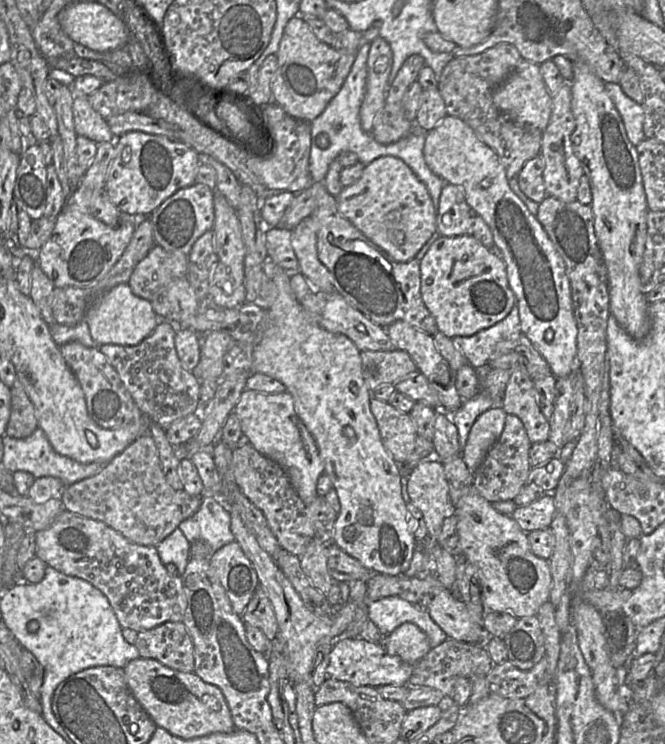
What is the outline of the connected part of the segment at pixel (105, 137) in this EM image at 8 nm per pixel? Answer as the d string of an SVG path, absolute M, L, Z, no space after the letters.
M76 95L72 107L75 132L97 144L101 142L114 143L115 137L103 118L95 111L88 101L88 95Z

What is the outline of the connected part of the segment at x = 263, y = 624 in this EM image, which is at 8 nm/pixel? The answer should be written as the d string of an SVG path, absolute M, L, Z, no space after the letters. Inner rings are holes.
M259 584L241 615L245 625L259 628L269 640L277 636L278 623L265 588Z

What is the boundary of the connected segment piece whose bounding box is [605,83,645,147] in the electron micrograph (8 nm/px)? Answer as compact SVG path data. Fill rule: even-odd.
M605 83L605 89L620 114L628 140L636 147L645 137L643 105L629 98L619 83Z

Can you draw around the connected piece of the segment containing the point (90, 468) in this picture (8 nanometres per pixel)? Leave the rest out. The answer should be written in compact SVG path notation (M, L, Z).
M37 427L36 430L26 438L13 438L8 435L3 436L4 454L2 465L10 472L23 470L33 474L35 478L51 476L60 479L65 486L91 477L100 472L107 463L92 462L83 464L67 456L56 452L47 439L43 429Z

